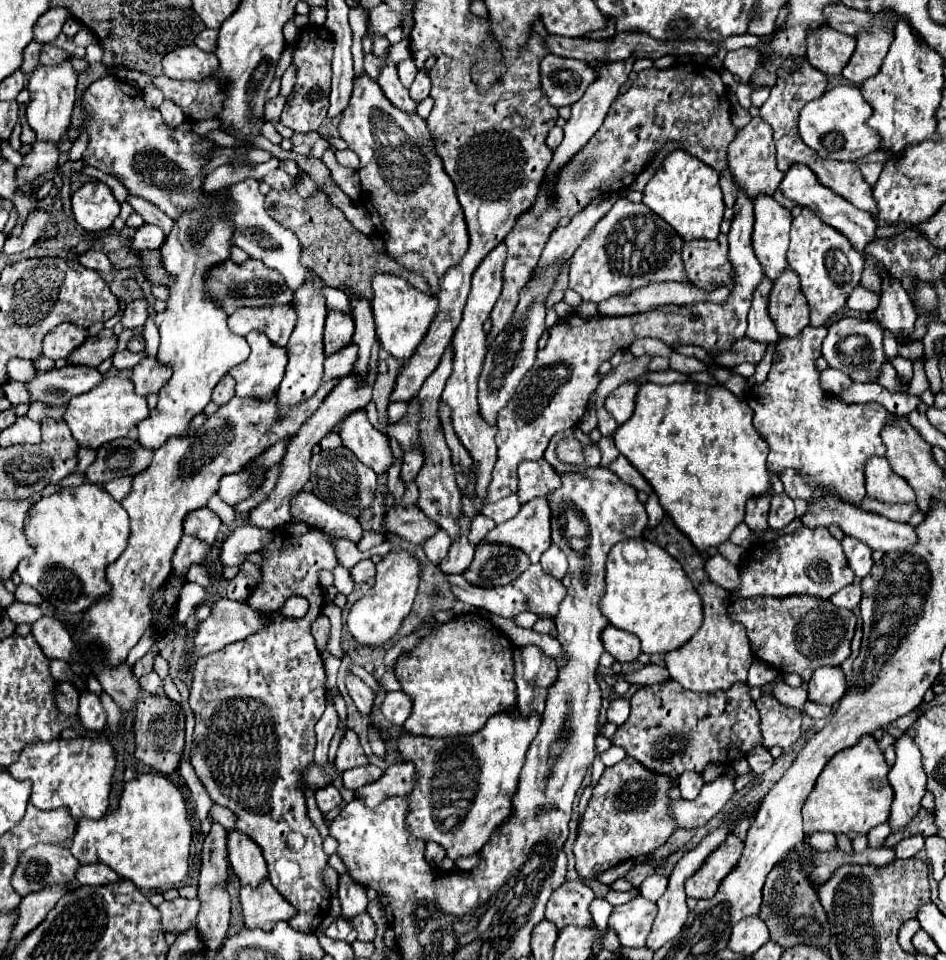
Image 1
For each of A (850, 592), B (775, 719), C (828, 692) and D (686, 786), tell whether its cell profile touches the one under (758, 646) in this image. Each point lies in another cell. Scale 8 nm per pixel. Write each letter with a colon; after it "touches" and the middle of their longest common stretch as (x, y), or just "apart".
A: touches (838, 606)
B: apart
C: touches (819, 667)
D: apart

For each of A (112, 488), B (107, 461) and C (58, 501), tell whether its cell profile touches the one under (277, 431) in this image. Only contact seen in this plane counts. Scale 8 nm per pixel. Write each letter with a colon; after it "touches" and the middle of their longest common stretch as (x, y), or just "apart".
A: touches (129, 491)
B: touches (147, 467)
C: touches (115, 559)

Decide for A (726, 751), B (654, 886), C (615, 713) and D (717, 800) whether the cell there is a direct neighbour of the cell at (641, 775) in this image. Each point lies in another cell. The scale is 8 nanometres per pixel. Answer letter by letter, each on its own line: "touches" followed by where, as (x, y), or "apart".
A: touches (650, 769)
B: apart
C: apart
D: touches (670, 815)

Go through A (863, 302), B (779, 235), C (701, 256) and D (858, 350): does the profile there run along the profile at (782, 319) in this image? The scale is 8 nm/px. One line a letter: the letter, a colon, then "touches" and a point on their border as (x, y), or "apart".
A: apart
B: touches (779, 275)
C: apart
D: apart

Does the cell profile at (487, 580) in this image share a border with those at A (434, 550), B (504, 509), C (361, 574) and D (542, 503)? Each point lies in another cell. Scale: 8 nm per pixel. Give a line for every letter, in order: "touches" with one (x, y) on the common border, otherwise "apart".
A: apart
B: apart
C: apart
D: touches (511, 546)

